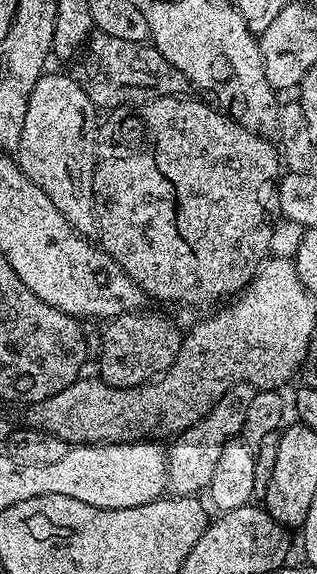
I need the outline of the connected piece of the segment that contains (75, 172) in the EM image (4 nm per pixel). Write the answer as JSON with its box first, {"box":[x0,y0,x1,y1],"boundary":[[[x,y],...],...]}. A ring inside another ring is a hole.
{"box":[17,71,97,238],"boundary":[[[48,71],[37,86],[33,86],[33,94],[29,94],[29,110],[25,110],[25,127],[21,129],[17,149],[20,170],[49,194],[49,202],[61,210],[65,222],[88,238],[97,232],[93,194],[97,139],[95,115],[95,104],[89,102],[89,94],[81,90],[74,75],[62,76],[59,72]]]}

